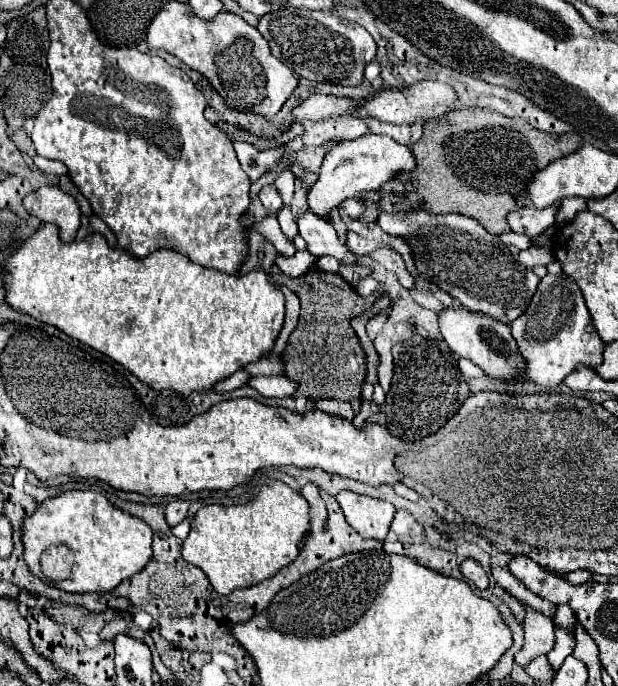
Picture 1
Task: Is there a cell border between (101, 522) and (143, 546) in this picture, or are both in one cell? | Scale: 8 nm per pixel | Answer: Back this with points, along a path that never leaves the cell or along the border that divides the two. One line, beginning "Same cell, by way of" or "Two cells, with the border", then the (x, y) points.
Same cell, by way of (116, 535)

